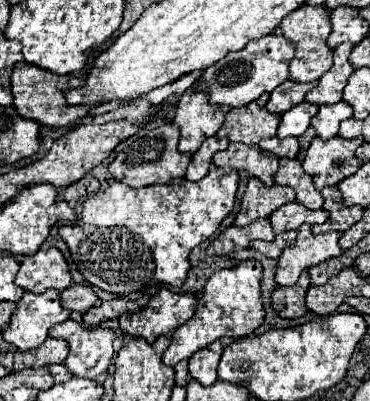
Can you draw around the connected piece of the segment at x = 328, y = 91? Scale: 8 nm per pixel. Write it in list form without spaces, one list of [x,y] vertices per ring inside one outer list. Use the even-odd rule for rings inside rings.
[[[339,44],[333,50],[333,66],[319,78],[317,86],[307,92],[305,100],[317,106],[323,104],[335,104],[341,100],[341,92],[347,84],[347,78],[353,74],[353,68],[349,64],[349,54],[353,46],[351,44]]]

